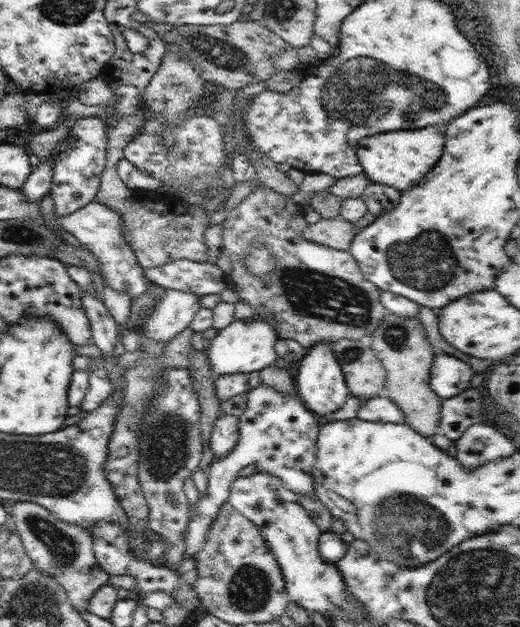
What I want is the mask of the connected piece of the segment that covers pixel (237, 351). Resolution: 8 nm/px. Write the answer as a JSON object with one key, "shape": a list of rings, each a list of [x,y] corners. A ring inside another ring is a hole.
{"shape":[[[257,314],[249,320],[233,320],[227,327],[218,330],[207,349],[214,377],[219,374],[260,372],[274,365],[278,359],[275,343],[280,339],[275,321],[275,314],[271,314],[271,318],[263,318],[263,315]]]}

